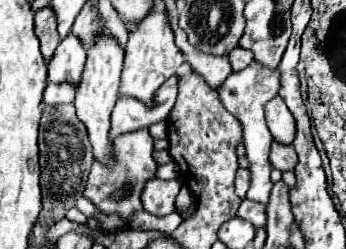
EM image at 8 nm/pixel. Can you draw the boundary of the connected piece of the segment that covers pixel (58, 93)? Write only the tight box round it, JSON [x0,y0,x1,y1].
[44,82,76,106]

